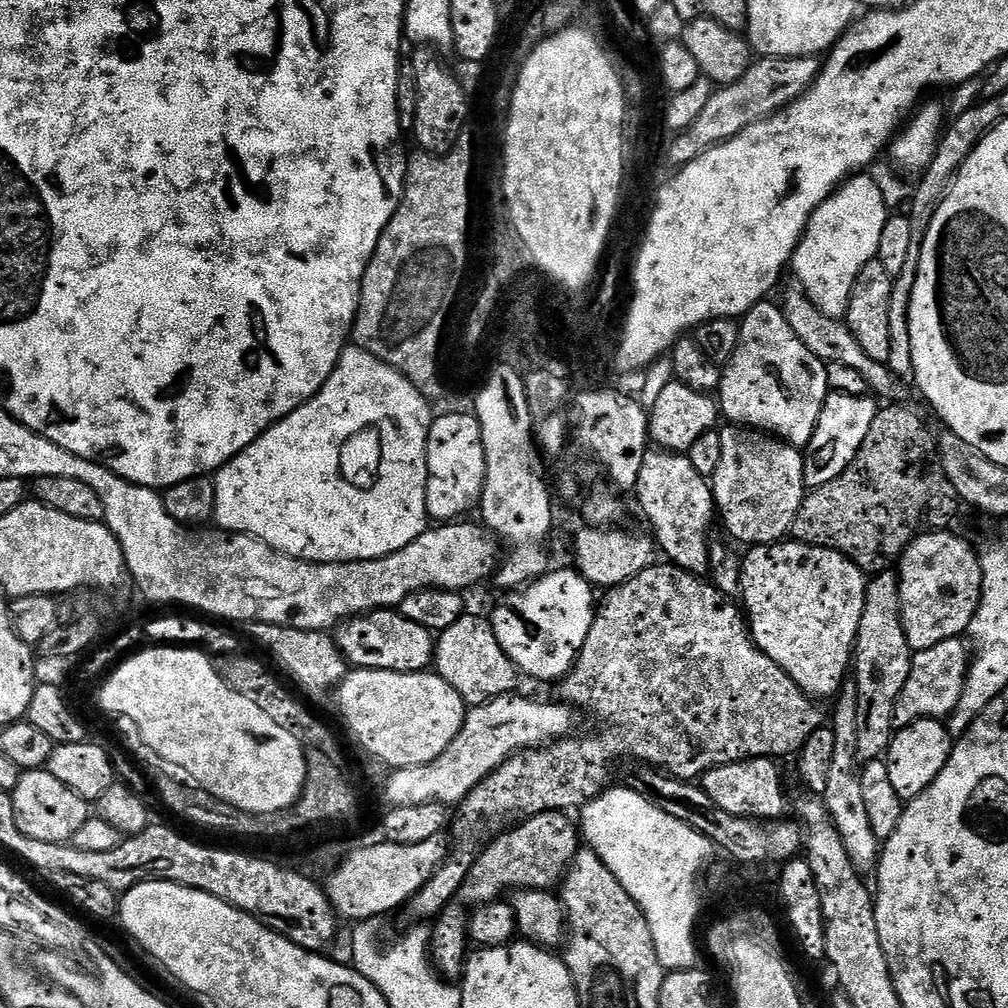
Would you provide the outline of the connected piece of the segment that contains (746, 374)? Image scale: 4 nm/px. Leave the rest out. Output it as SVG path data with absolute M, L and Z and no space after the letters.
M769 302L756 304L739 321L740 341L728 364L723 365L718 408L725 421L775 436L801 450L812 441L824 399L830 391L828 370L790 330L783 311Z

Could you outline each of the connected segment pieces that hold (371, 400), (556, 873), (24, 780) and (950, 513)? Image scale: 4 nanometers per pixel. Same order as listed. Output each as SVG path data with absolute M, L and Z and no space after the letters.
M355 346L345 347L335 370L313 400L306 401L301 408L291 412L285 420L272 424L253 444L246 446L246 450L239 452L215 473L215 527L226 532L240 532L243 536L252 536L256 540L266 542L274 550L299 560L309 560L312 564L377 560L410 546L410 542L414 542L414 538L421 536L430 524L426 490L428 489L428 431L434 419L432 408L430 401L402 373L386 366L366 350Z
M540 812L509 827L484 853L472 861L466 882L460 888L459 902L453 902L436 917L430 928L430 955L436 971L449 982L463 977L466 957L470 952L467 906L495 904L503 892L525 888L552 890L563 881L572 860L582 847L582 833L571 815L562 812Z
M46 770L24 772L18 786L12 792L14 802L14 818L18 818L18 830L30 838L38 838L38 842L54 842L62 844L71 841L78 830L90 819L90 804L70 786L62 786L54 774Z
M904 406L884 407L877 411L870 434L866 434L866 442L862 442L848 469L838 474L834 482L826 482L826 486L813 488L805 495L790 533L791 539L797 544L841 552L866 574L889 571L915 536L921 532L947 529L956 511L962 508L960 495L954 490L950 478L946 478L934 432L932 436L931 430L920 421L918 413L900 408Z

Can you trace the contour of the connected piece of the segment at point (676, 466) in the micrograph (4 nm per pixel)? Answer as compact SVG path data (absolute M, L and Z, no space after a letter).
M653 447L646 458L642 458L642 471L638 473L634 495L648 519L647 527L659 551L663 555L665 552L668 555L665 557L682 570L703 577L710 568L708 531L712 528L712 520L714 524L712 485L706 477L690 466L687 455Z

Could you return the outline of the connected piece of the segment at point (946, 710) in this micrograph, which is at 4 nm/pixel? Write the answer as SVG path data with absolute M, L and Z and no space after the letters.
M960 638L938 642L938 646L930 646L930 650L915 653L910 666L910 678L906 678L906 686L902 686L902 694L894 710L895 727L905 728L916 720L943 721L951 716L958 698L962 698L969 663L969 645Z

